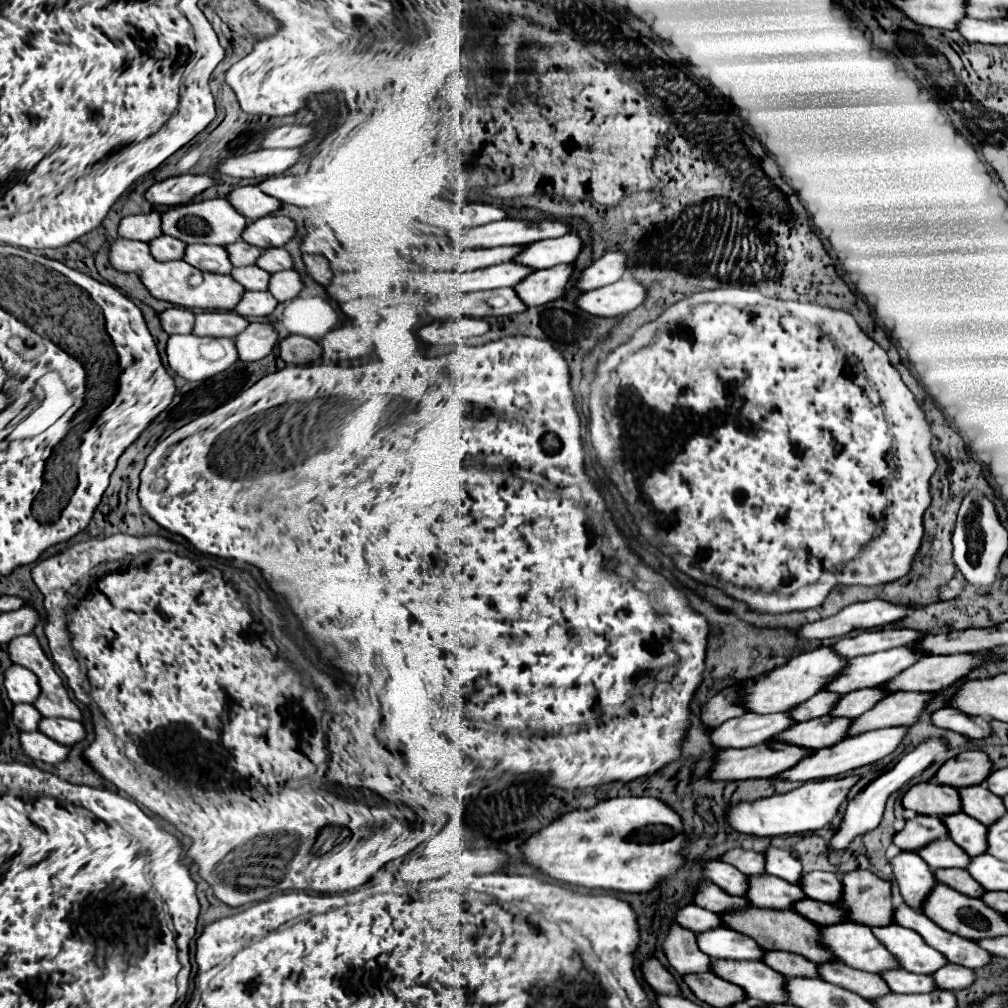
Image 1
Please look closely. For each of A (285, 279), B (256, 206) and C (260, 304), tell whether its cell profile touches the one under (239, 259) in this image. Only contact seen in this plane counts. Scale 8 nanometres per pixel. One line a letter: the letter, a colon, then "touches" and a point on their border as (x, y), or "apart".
A: apart
B: apart
C: apart

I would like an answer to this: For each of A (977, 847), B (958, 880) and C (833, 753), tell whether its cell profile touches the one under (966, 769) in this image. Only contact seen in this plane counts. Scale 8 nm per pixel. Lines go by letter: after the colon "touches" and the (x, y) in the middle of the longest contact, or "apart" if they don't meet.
A: apart
B: apart
C: apart

